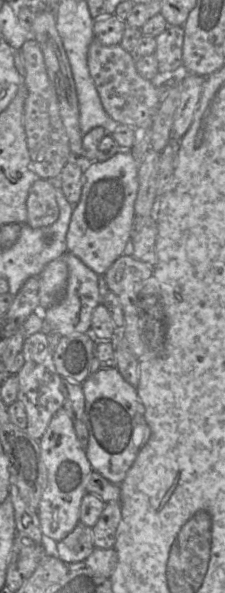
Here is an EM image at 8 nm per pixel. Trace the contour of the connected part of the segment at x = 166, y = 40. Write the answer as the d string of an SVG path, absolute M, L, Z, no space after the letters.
M168 25L156 38L155 55L159 73L174 71L183 65L184 27Z

